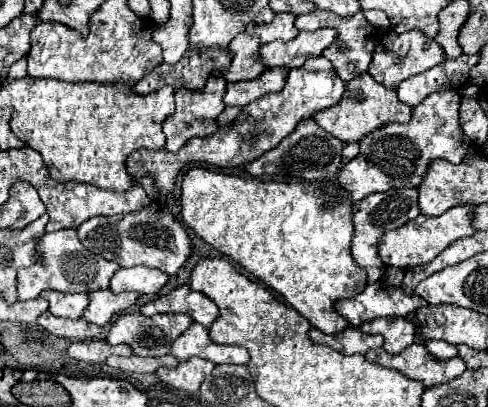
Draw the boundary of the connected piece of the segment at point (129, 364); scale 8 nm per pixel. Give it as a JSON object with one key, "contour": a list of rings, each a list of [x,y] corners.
{"contour":[[[172,354],[160,356],[160,358],[142,358],[142,356],[122,358],[122,356],[110,356],[106,360],[106,364],[116,368],[116,370],[122,370],[122,372],[156,372],[162,366],[178,366],[180,360],[174,358]]]}

